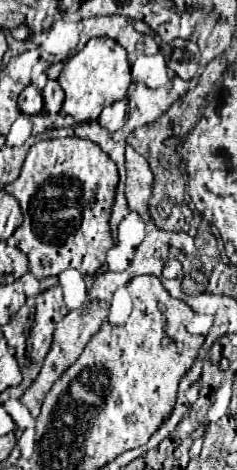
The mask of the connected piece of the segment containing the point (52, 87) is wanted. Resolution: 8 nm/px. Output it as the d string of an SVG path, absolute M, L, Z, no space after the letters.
M47 81L47 85L43 87L43 101L45 101L45 113L59 113L61 105L63 105L65 93L59 85L59 81Z

